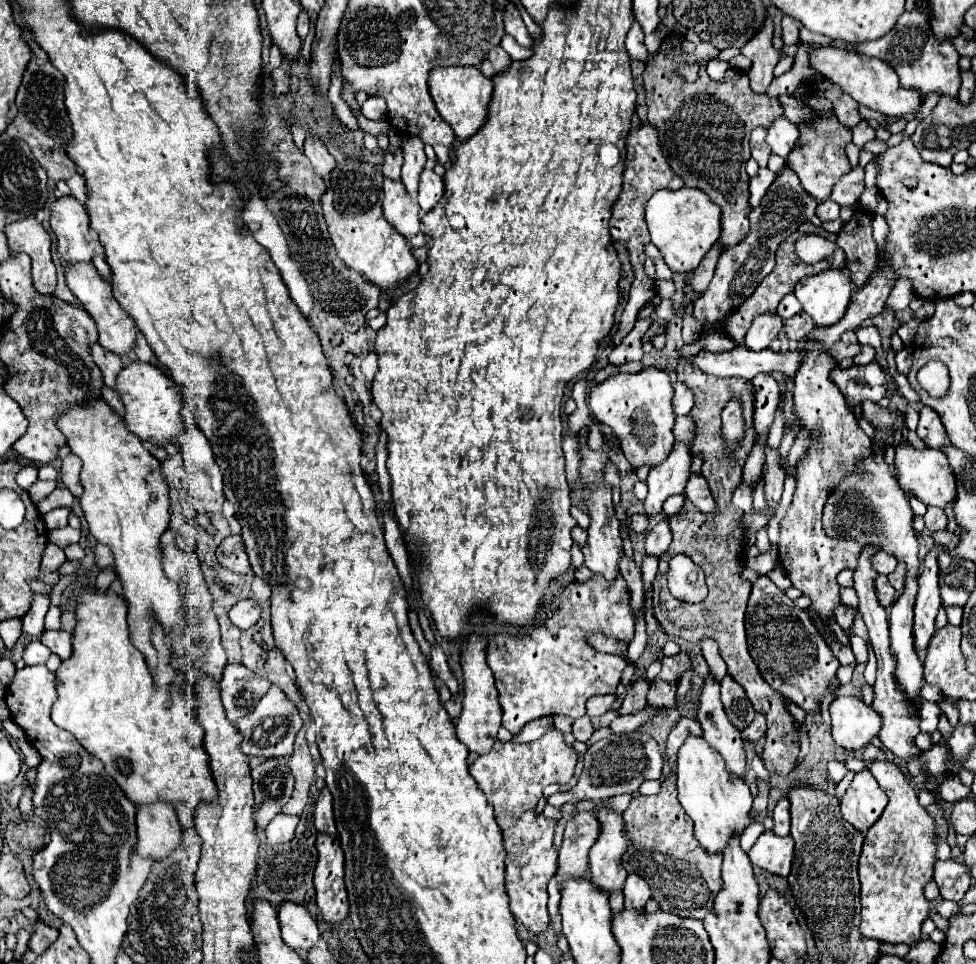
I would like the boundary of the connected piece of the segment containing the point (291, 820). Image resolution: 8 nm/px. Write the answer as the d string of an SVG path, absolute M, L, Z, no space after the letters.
M277 814L277 816L269 822L269 826L265 828L267 842L269 842L269 844L283 844L283 842L293 840L297 824L299 824L299 816Z

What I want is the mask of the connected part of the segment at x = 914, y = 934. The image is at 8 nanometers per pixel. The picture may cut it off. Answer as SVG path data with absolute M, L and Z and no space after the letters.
M873 760L869 772L875 776L883 792L889 796L889 804L881 818L869 828L859 858L859 882L861 882L861 924L859 932L865 938L873 938L889 944L915 944L921 938L921 924L929 918L931 902L923 894L923 886L933 878L935 842L933 842L933 818L917 802L917 794L911 788L907 776L897 764L889 760Z

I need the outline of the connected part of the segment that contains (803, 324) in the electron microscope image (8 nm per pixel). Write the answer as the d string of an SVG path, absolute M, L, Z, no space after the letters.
M799 312L793 318L783 322L783 330L789 340L803 340L811 328L815 328L815 324L807 312Z

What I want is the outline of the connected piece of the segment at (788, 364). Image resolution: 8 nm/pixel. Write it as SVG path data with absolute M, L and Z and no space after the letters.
M735 348L729 352L707 352L701 350L697 356L687 358L689 362L697 364L703 372L719 376L719 378L747 378L751 380L759 372L783 372L785 376L791 376L799 370L801 364L801 352L771 352L771 350L747 350L747 348Z

